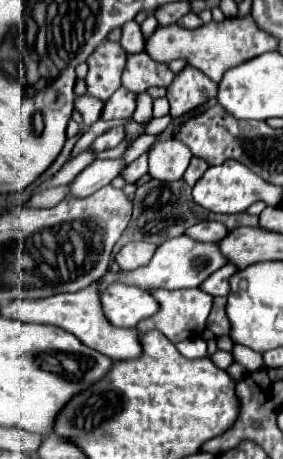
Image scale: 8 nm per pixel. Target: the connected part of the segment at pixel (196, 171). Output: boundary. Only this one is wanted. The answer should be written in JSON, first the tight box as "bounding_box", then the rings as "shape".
{"bounding_box":[184,157,208,187],"shape":[[[192,157],[192,161],[190,161],[190,165],[188,165],[188,169],[186,169],[186,173],[184,173],[184,181],[192,187],[200,177],[202,177],[202,173],[208,169],[208,165],[202,161],[202,159],[198,159],[198,157]]]}

